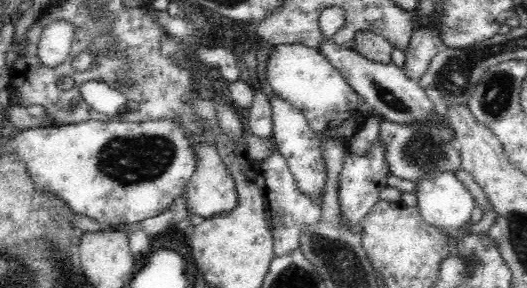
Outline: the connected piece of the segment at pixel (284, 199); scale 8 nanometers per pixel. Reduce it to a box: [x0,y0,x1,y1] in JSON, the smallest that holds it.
[252,142,323,257]

